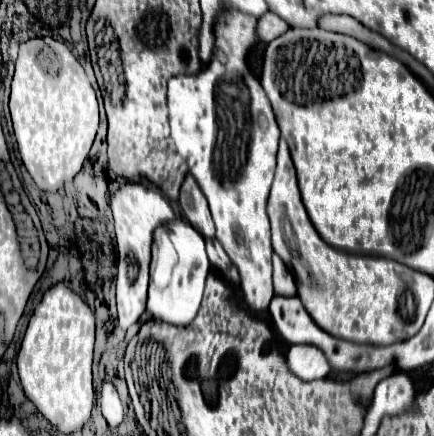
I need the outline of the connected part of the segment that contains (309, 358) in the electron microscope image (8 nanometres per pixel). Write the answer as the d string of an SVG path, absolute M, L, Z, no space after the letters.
M312 344L292 346L288 352L288 368L302 380L318 380L326 378L330 372L330 364L322 350Z

